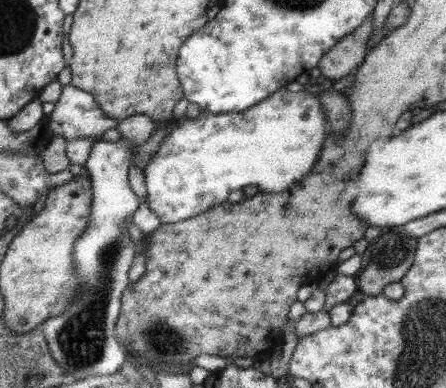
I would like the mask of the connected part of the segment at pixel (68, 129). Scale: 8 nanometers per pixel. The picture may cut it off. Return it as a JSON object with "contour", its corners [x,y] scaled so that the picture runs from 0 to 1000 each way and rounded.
{"contour":[[[155,216],[141,224],[119,286],[103,299],[103,322],[94,345],[101,361],[114,353],[141,353],[146,363],[177,356],[215,363],[217,358],[226,358],[240,335],[260,330],[265,320],[262,309],[253,309],[253,304],[240,299],[226,284],[226,276],[217,268],[204,240]]]}

